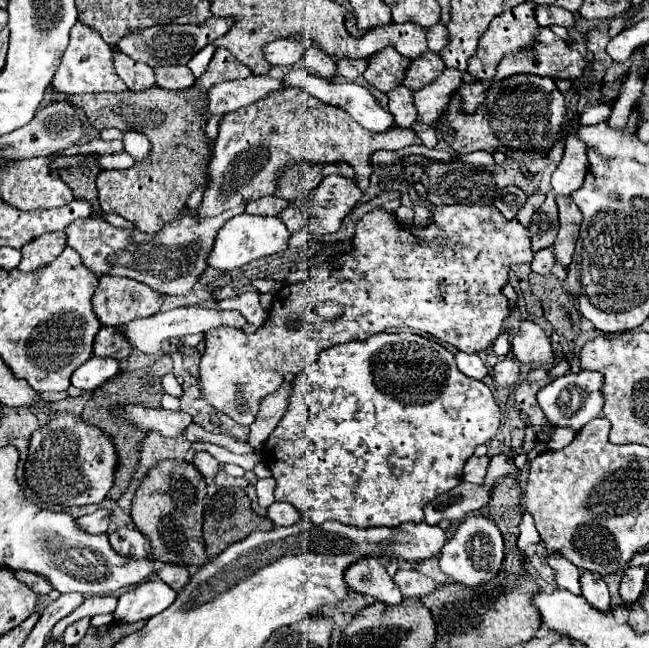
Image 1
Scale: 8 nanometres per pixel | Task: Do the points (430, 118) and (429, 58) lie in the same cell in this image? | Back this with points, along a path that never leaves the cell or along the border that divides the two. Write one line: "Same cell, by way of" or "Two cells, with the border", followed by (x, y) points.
Two cells, with the border (414, 91), (424, 88), (427, 84), (430, 84), (433, 80), (435, 80), (435, 78), (438, 78), (444, 72), (444, 69), (446, 67)

